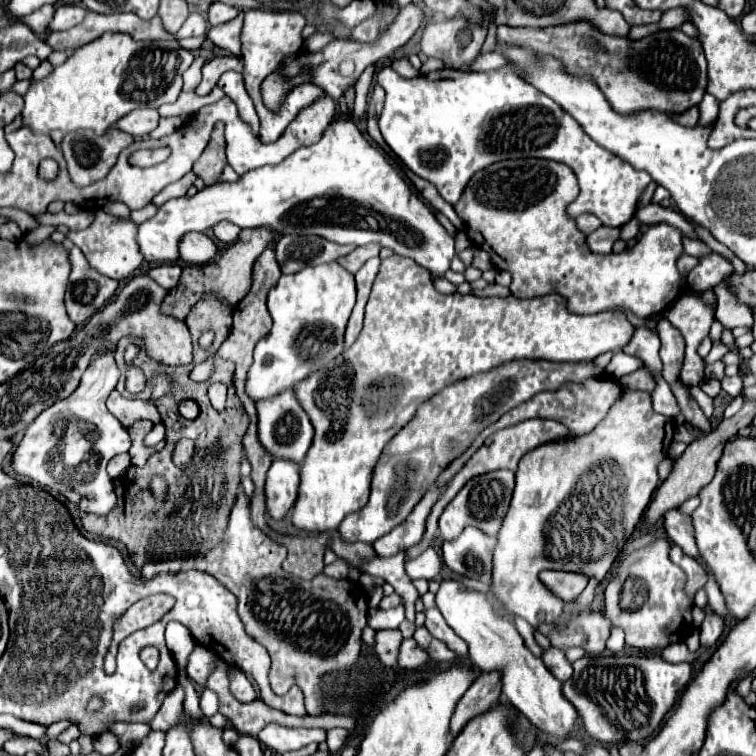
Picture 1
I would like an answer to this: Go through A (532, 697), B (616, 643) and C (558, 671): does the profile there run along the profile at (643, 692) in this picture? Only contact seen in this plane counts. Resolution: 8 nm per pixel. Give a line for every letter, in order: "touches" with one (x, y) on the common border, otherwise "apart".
A: touches (570, 701)
B: touches (615, 654)
C: touches (571, 675)

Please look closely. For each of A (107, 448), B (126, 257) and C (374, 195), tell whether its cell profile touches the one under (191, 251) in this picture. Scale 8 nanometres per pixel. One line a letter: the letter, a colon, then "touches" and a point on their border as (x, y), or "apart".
A: apart
B: apart
C: touches (182, 236)

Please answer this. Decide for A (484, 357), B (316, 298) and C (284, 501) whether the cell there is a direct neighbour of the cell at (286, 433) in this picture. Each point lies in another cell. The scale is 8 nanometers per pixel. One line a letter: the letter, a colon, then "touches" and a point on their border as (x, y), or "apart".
A: touches (310, 421)
B: touches (276, 394)
C: touches (288, 459)

